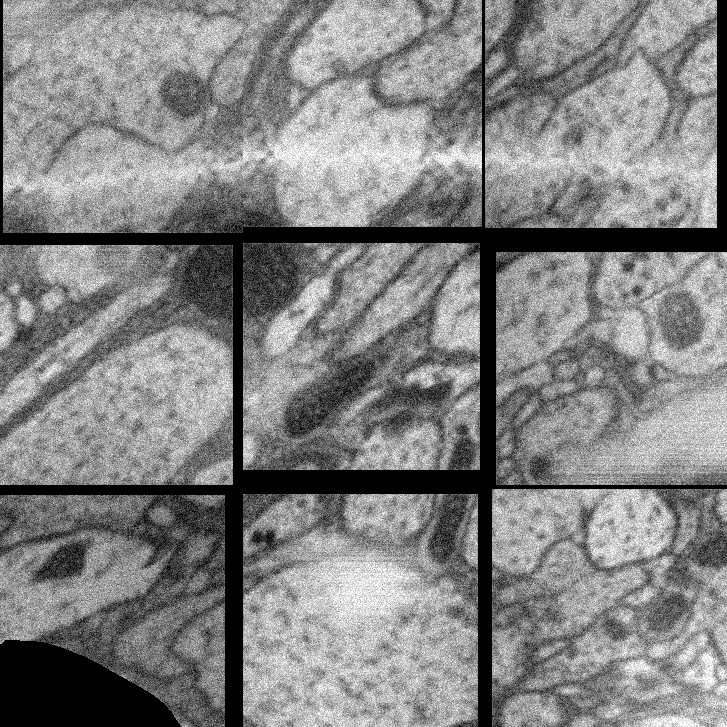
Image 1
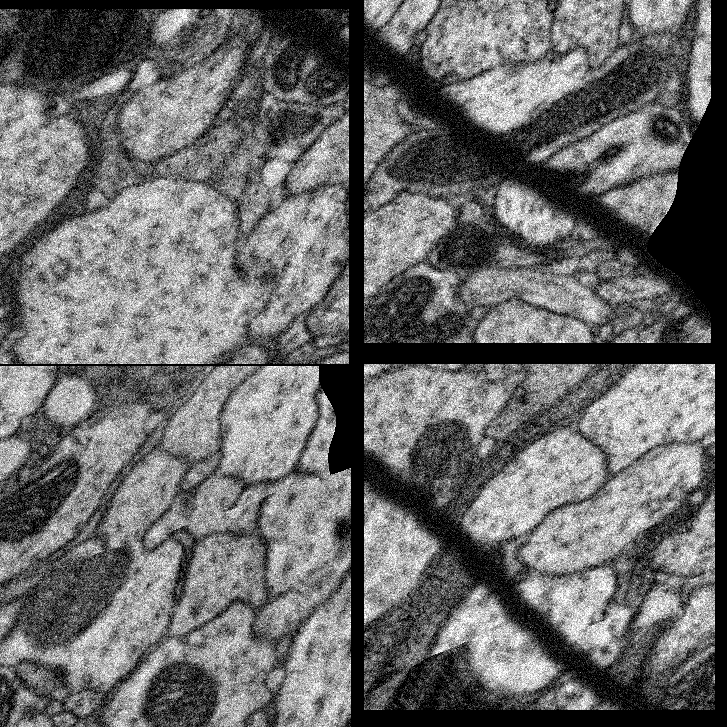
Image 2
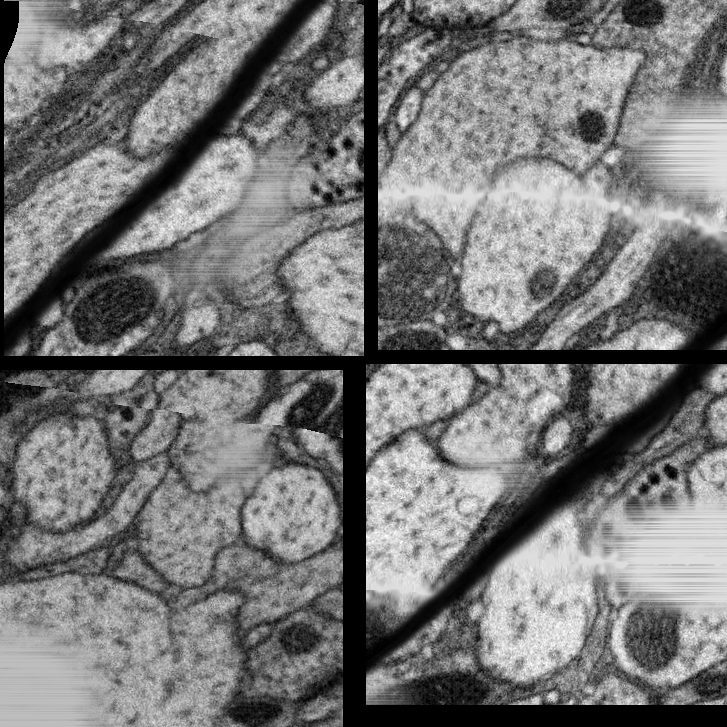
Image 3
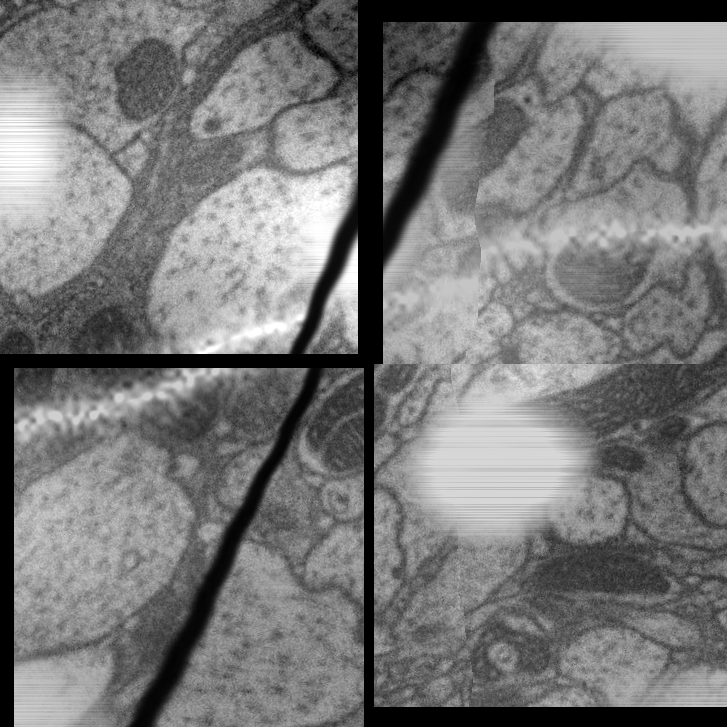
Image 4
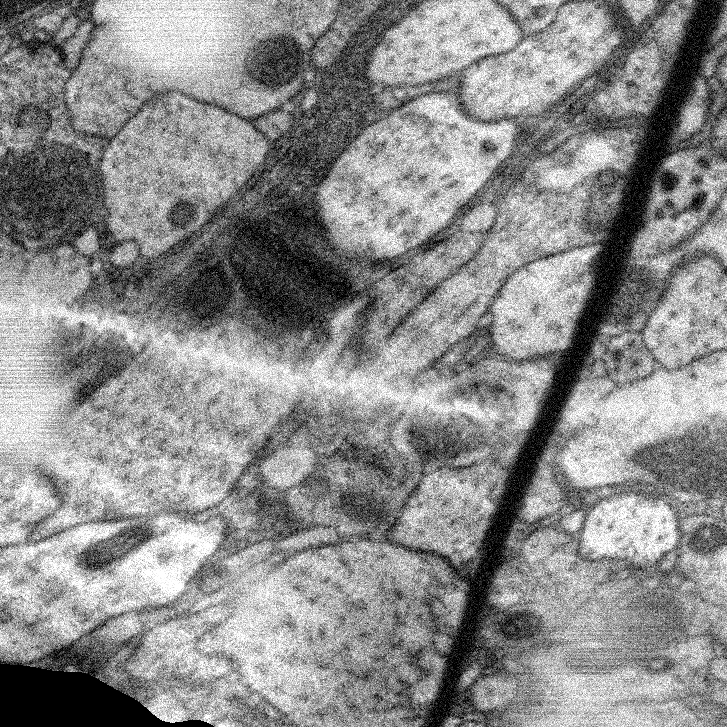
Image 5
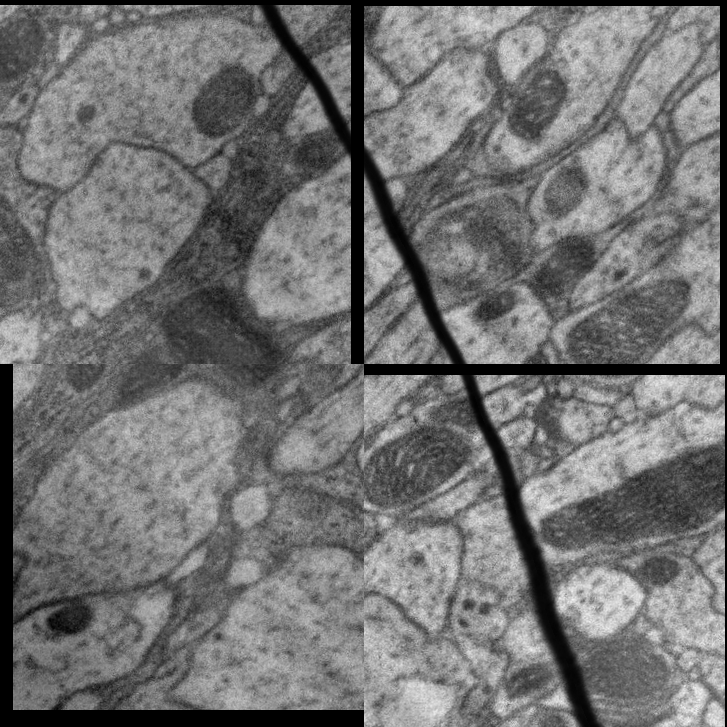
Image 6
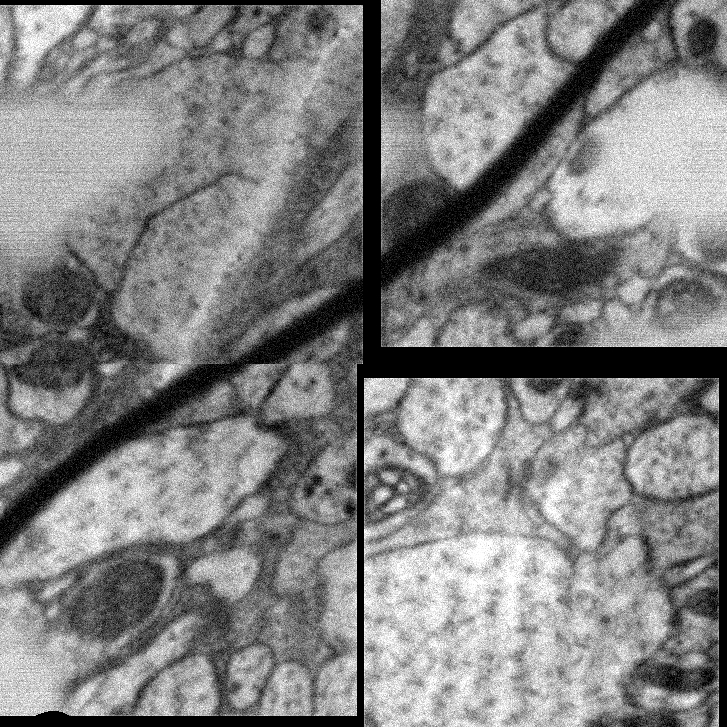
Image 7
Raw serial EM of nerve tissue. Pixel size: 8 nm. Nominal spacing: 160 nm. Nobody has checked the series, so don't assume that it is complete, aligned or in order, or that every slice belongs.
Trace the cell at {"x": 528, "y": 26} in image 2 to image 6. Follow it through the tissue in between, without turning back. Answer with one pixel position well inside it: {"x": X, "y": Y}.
{"x": 574, "y": 421}

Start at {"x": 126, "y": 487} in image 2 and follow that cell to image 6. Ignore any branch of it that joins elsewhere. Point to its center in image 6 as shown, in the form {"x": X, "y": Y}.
{"x": 658, "y": 72}

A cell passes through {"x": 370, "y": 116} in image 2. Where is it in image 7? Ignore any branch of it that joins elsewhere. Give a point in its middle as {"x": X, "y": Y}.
{"x": 575, "y": 487}

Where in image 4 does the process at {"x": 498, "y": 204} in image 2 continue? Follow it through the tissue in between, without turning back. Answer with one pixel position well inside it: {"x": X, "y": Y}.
{"x": 590, "y": 510}

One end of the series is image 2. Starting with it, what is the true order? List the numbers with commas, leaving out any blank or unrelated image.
2, 4, 6, 5, 1, 3, 7

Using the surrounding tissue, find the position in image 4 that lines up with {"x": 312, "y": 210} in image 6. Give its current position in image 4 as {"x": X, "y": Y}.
{"x": 242, "y": 198}

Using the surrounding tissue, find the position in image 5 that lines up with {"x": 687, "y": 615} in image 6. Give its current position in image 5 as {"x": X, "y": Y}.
{"x": 701, "y": 580}

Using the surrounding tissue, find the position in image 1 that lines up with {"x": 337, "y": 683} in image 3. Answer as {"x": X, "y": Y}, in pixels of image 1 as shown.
{"x": 670, "y": 671}

